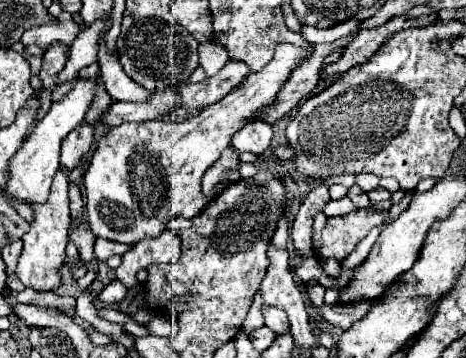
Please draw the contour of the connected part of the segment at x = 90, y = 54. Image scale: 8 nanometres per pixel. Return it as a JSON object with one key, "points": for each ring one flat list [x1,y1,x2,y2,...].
{"points":[[97,21,97,23,89,25,87,29,83,29,77,35,77,39,75,39,75,43,71,47,71,57,69,57,65,69,61,71,57,85,75,79,77,73,79,73,79,69,83,69,83,67,87,67,87,65,91,65,91,63,97,61,97,39,99,39,99,33,101,33,103,25,105,23]]}

